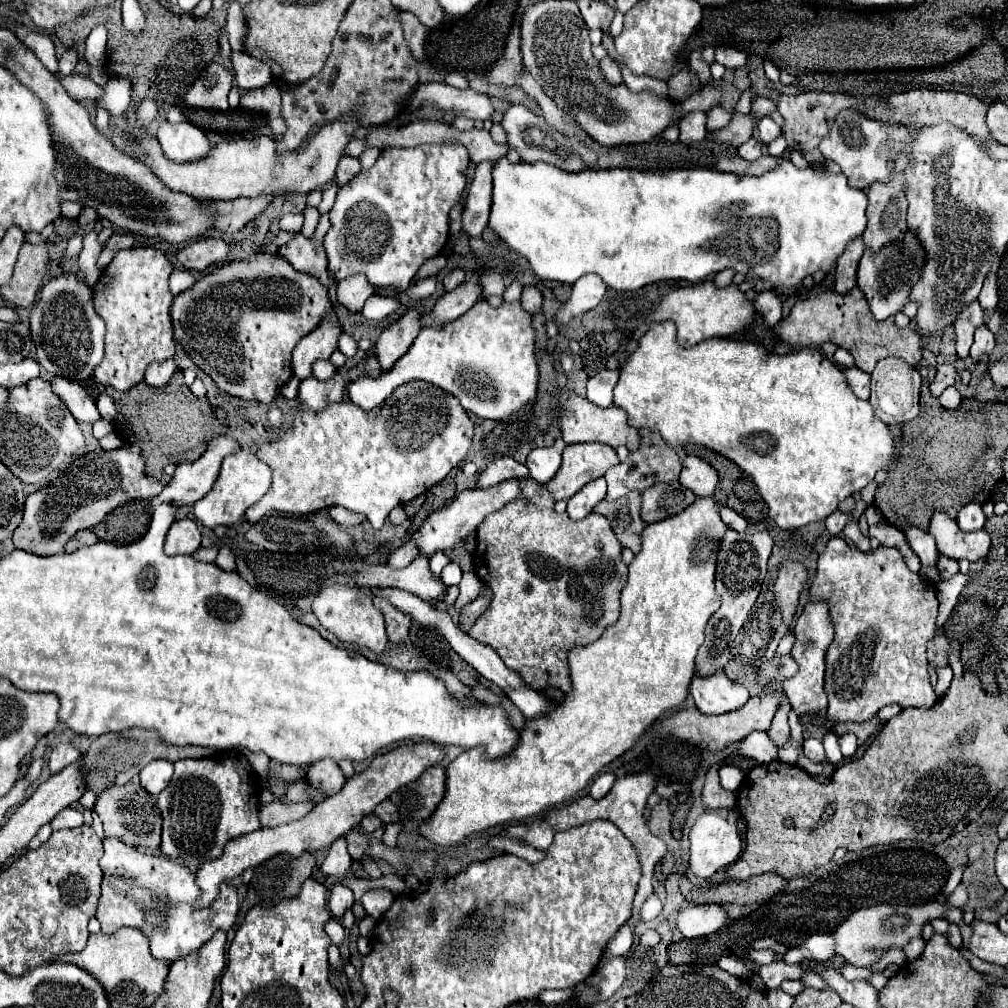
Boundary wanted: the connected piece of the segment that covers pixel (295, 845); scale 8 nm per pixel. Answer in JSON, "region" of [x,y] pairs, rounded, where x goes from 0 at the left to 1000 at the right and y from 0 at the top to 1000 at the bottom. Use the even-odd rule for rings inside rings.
{"region":[[[402,737],[386,747],[374,749],[368,753],[366,761],[360,767],[352,767],[344,777],[340,779],[338,787],[332,787],[330,791],[324,791],[316,799],[311,801],[309,807],[305,807],[301,813],[287,814],[275,820],[259,820],[251,826],[245,826],[243,830],[235,830],[235,834],[227,834],[217,852],[203,856],[195,864],[195,878],[199,880],[199,890],[195,894],[195,902],[199,898],[207,898],[215,886],[217,886],[217,876],[223,872],[231,872],[233,868],[239,868],[247,860],[255,860],[259,854],[275,848],[275,846],[287,846],[291,850],[297,850],[303,844],[314,844],[320,840],[326,840],[330,834],[340,830],[344,824],[354,820],[358,813],[386,791],[386,787],[394,785],[396,781],[404,779],[406,775],[414,775],[418,767],[428,761],[438,757],[441,751],[441,741],[430,739],[430,737]]]}

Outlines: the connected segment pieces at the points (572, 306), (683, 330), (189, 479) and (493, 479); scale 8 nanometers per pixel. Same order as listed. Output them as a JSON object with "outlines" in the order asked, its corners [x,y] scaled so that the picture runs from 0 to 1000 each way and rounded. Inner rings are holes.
{"outlines":[[[[580,273],[574,279],[568,281],[568,289],[564,299],[551,311],[551,316],[555,322],[563,322],[566,318],[566,314],[576,313],[578,309],[590,307],[598,293],[602,291],[602,283],[596,279],[596,275],[592,273]]],[[[697,279],[697,281],[686,283],[686,285],[674,285],[656,297],[652,309],[634,322],[628,336],[634,336],[646,318],[662,318],[662,316],[672,320],[674,342],[686,344],[703,334],[723,334],[723,332],[739,328],[745,322],[745,318],[749,316],[749,305],[741,297],[741,293],[733,289],[733,285],[729,281],[725,281],[723,285],[717,285],[717,287],[709,285],[707,279]]],[[[217,432],[217,434],[209,436],[207,441],[205,441],[205,447],[203,447],[195,457],[176,461],[174,473],[164,481],[164,485],[160,487],[158,493],[152,493],[152,495],[148,497],[150,505],[154,505],[154,503],[160,501],[160,499],[172,499],[172,501],[176,501],[176,503],[195,499],[195,497],[197,497],[199,493],[203,493],[203,491],[207,489],[207,485],[211,483],[211,479],[213,479],[213,475],[215,475],[215,471],[217,471],[217,465],[219,465],[219,457],[221,457],[221,453],[233,449],[235,445],[237,445],[237,439],[235,439],[233,436],[229,436],[229,434],[225,434],[225,432]]],[[[497,453],[493,457],[489,457],[475,473],[473,477],[473,483],[489,483],[497,477],[503,477],[503,475],[521,475],[525,473],[525,467],[521,461],[513,459],[509,453]]]]}

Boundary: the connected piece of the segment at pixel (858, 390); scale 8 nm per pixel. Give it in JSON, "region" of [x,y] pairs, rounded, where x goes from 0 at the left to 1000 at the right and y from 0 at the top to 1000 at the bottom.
{"region":[[[844,364],[844,366],[836,366],[836,372],[838,372],[838,378],[842,380],[844,388],[852,396],[862,396],[862,378],[864,378],[862,370],[858,370],[850,364]]]}

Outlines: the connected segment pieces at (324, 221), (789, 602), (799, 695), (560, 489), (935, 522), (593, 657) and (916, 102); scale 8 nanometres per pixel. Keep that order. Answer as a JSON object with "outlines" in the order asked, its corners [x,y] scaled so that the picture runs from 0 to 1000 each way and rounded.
{"outlines":[[[[322,211],[318,213],[311,235],[295,233],[277,247],[277,253],[281,253],[293,268],[314,275],[322,285],[326,285],[326,273],[324,273],[324,255],[320,249],[320,235],[326,223],[328,223],[326,213]]],[[[777,557],[773,561],[773,570],[767,580],[767,588],[769,588],[769,598],[777,608],[777,614],[781,620],[789,612],[789,604],[791,604],[799,576],[801,576],[801,564],[797,559]]],[[[811,596],[811,598],[801,598],[791,612],[791,618],[787,622],[789,630],[789,640],[785,644],[785,652],[791,656],[793,666],[777,676],[777,686],[781,688],[787,703],[793,709],[801,709],[805,705],[813,705],[820,701],[820,689],[816,686],[816,670],[818,670],[818,646],[822,638],[826,636],[826,620],[822,618],[822,604],[820,598]]],[[[568,439],[561,443],[557,465],[541,483],[553,497],[563,497],[578,481],[598,473],[600,467],[612,459],[614,453],[610,445],[600,439]]],[[[928,507],[924,511],[922,517],[922,529],[928,533],[930,537],[930,545],[943,553],[943,555],[961,555],[961,557],[969,557],[973,553],[979,553],[983,537],[977,525],[965,527],[965,529],[957,529],[951,525],[949,517],[943,515],[941,511]]],[[[693,493],[678,509],[646,519],[638,525],[638,543],[624,561],[624,574],[616,586],[616,610],[586,640],[570,640],[563,648],[566,686],[559,689],[553,703],[537,715],[521,715],[517,739],[509,751],[481,755],[477,743],[461,743],[443,763],[441,791],[426,813],[416,818],[416,826],[432,838],[457,836],[465,826],[485,822],[501,814],[517,814],[533,809],[547,799],[555,799],[574,787],[588,769],[608,753],[616,751],[650,717],[650,713],[676,699],[684,688],[689,650],[697,638],[697,626],[703,612],[715,596],[709,588],[711,541],[721,527],[713,513],[713,501],[707,493]]],[[[910,88],[910,90],[900,90],[900,92],[892,92],[892,94],[884,94],[884,96],[880,96],[880,102],[888,106],[888,114],[892,118],[908,116],[916,124],[943,122],[943,124],[959,130],[965,136],[971,136],[971,138],[979,138],[981,136],[981,128],[979,128],[979,122],[977,122],[979,104],[975,100],[971,100],[969,96],[965,96],[965,94],[957,94],[957,92],[949,92],[949,90]]]]}

